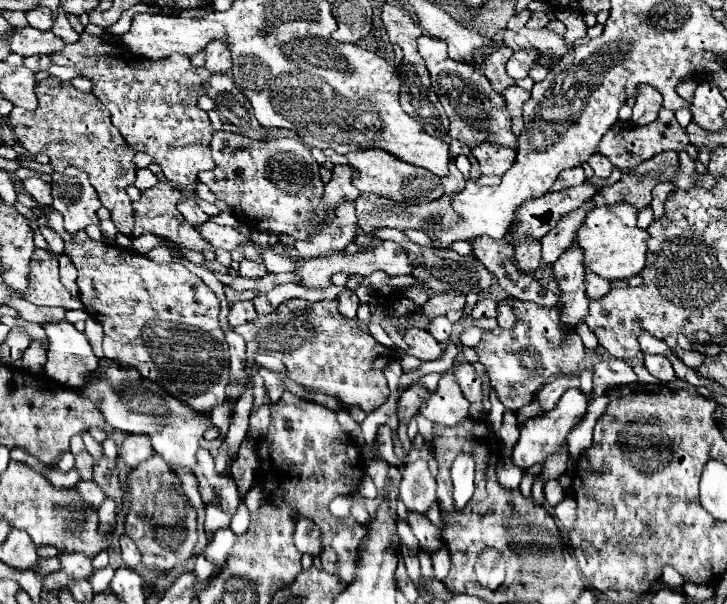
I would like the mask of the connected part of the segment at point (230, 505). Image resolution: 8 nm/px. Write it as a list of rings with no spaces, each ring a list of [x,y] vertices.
[[[208,450],[198,452],[198,464],[194,468],[194,474],[198,476],[200,494],[208,504],[216,504],[226,514],[236,514],[242,494],[236,486],[236,482],[228,476],[222,476],[214,468],[214,458]]]

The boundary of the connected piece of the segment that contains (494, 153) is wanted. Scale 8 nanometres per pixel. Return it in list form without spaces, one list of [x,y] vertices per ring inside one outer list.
[[[478,144],[476,148],[472,148],[472,156],[478,160],[482,174],[502,176],[504,172],[508,172],[508,168],[512,168],[516,152],[496,144]]]

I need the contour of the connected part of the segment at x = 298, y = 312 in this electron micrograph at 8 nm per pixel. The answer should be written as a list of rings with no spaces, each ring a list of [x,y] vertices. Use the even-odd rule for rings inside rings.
[[[292,298],[282,302],[274,312],[258,316],[234,330],[246,340],[246,352],[250,358],[266,354],[282,360],[288,378],[312,390],[336,396],[342,408],[360,406],[364,412],[372,412],[390,396],[384,370],[396,360],[396,352],[374,340],[366,322],[358,316],[352,320],[340,316],[338,300],[308,302]],[[260,328],[266,328],[266,332],[260,332]]]

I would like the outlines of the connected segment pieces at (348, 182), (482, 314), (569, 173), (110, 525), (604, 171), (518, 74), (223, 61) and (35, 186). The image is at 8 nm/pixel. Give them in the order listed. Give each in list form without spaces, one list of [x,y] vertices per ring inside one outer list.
[[[336,164],[334,166],[334,176],[324,188],[322,202],[318,206],[318,216],[324,216],[326,208],[338,208],[346,200],[356,200],[360,196],[360,190],[354,188],[352,184],[352,168],[346,164]]]
[[[480,298],[470,316],[472,318],[496,318],[498,316],[498,302],[494,302],[490,298]]]
[[[582,166],[576,168],[568,168],[564,172],[560,172],[556,184],[552,186],[552,190],[560,190],[560,188],[568,188],[568,186],[578,186],[584,182],[584,170]]]
[[[106,498],[98,506],[96,512],[98,512],[98,532],[102,536],[108,536],[116,528],[116,522],[118,522],[118,516],[116,516],[116,500]]]
[[[592,154],[590,160],[588,160],[588,164],[590,164],[590,168],[594,170],[594,174],[600,176],[600,178],[610,176],[610,172],[612,172],[612,168],[614,168],[612,162],[610,162],[606,156],[602,156],[602,154]]]
[[[528,48],[528,50],[518,50],[510,56],[508,64],[506,64],[506,72],[508,76],[512,76],[514,80],[520,80],[520,78],[526,78],[530,68],[534,64],[538,64],[542,58],[542,52],[536,50],[536,48]]]
[[[224,40],[208,42],[206,68],[210,72],[230,72],[232,70],[232,54],[228,52],[228,44],[224,44]]]
[[[32,176],[32,178],[24,180],[24,186],[26,186],[26,190],[30,192],[30,196],[38,204],[42,204],[42,206],[50,206],[52,204],[52,194],[50,194],[52,186],[48,182],[44,182],[40,176]]]

